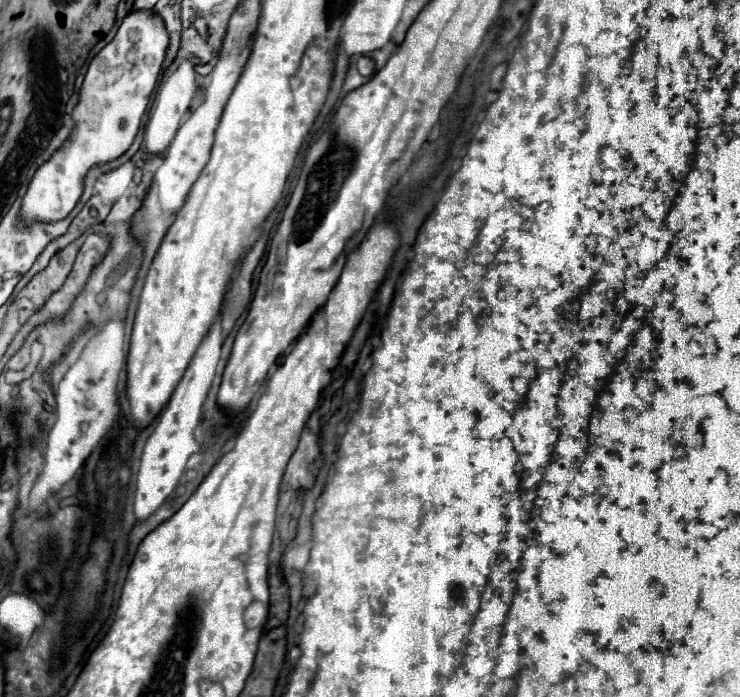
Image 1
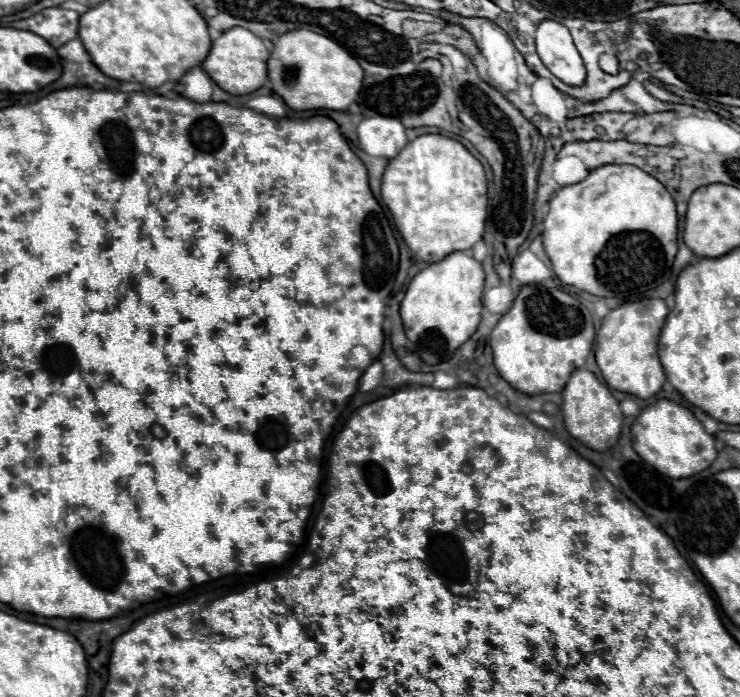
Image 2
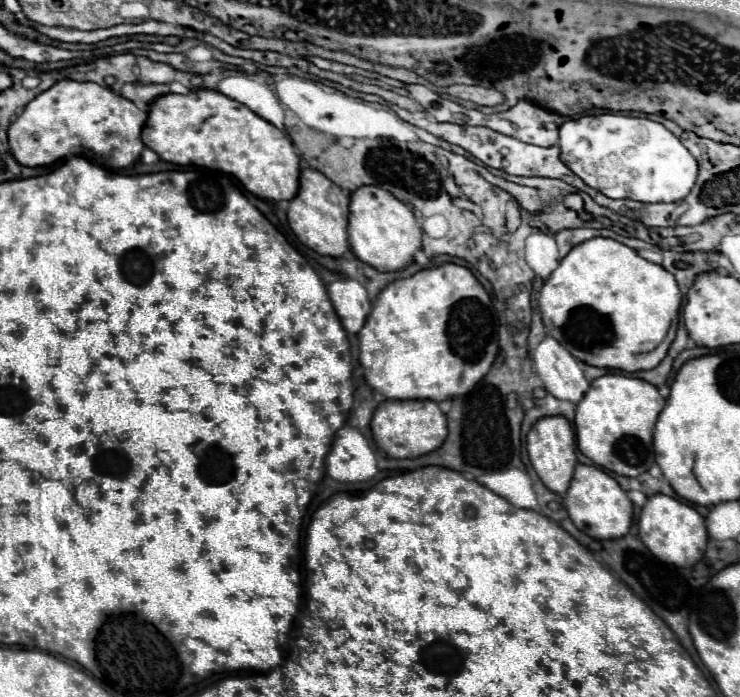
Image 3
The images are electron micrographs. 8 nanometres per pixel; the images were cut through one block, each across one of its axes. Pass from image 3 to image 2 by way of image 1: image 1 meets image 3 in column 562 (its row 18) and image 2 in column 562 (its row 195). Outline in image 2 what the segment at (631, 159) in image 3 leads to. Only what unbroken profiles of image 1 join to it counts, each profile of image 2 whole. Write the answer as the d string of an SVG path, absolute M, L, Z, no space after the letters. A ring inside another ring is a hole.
M544 20L536 26L534 40L540 60L556 78L568 86L582 86L586 82L586 66L566 26Z

